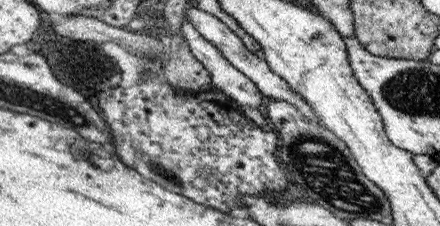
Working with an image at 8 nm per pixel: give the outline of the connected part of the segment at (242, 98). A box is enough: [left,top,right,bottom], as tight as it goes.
[181,21,264,109]

